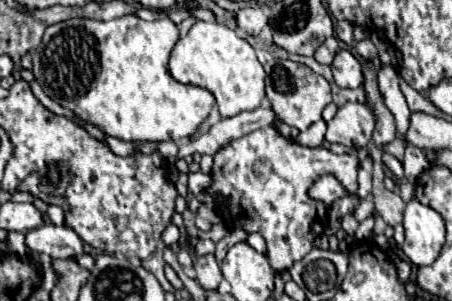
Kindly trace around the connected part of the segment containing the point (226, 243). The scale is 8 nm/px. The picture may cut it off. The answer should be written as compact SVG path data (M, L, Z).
M230 230L218 244L216 244L216 251L214 256L216 256L216 262L220 264L224 258L226 258L226 250L230 250L234 244L238 242L244 242L246 240L246 232L244 230Z

